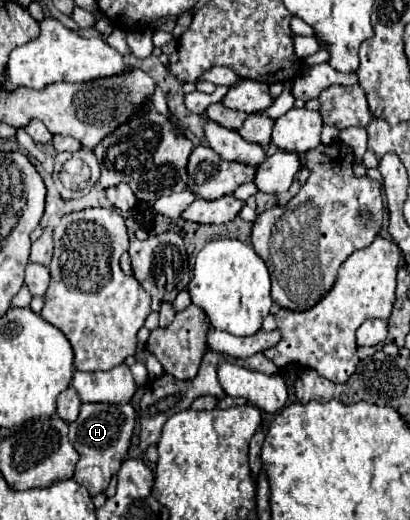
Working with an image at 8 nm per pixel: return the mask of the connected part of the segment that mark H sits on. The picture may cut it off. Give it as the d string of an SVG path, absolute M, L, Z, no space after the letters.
M83 404L79 418L69 424L69 440L79 452L73 480L89 490L91 496L103 494L111 478L119 472L131 446L135 430L135 408L131 404Z

